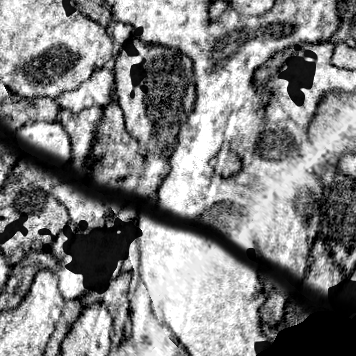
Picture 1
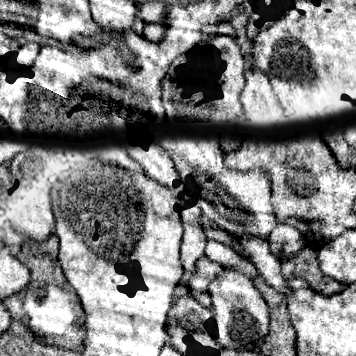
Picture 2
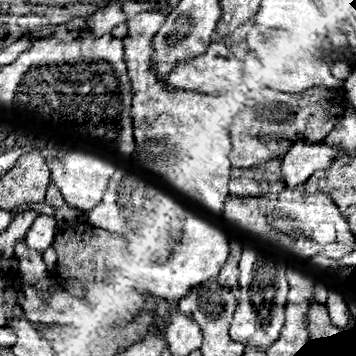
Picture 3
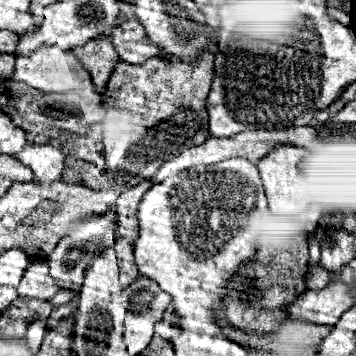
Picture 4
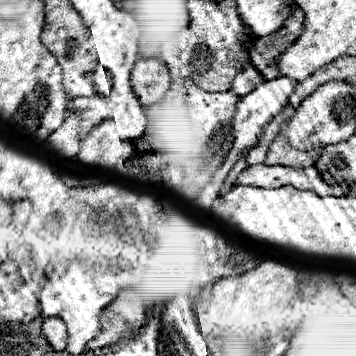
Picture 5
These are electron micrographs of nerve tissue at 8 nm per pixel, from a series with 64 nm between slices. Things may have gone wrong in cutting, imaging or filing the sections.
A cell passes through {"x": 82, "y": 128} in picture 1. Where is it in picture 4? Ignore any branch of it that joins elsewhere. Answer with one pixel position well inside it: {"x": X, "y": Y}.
{"x": 98, "y": 58}

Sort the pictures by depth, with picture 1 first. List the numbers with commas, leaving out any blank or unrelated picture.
1, 5, 2, 4, 3

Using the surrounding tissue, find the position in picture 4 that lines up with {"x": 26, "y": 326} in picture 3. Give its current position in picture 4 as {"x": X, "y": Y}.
{"x": 338, "y": 324}

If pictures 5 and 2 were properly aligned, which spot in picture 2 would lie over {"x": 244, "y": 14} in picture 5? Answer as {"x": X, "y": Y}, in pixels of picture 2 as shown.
{"x": 346, "y": 237}

